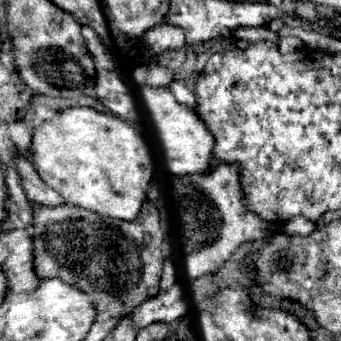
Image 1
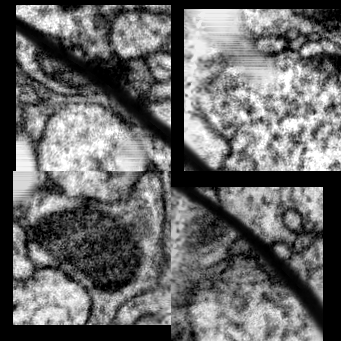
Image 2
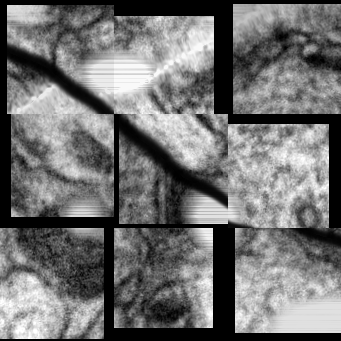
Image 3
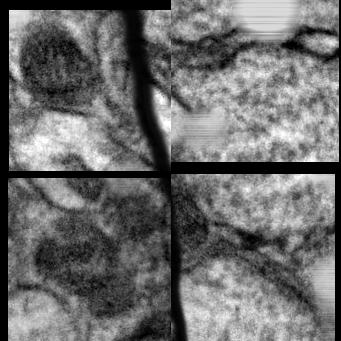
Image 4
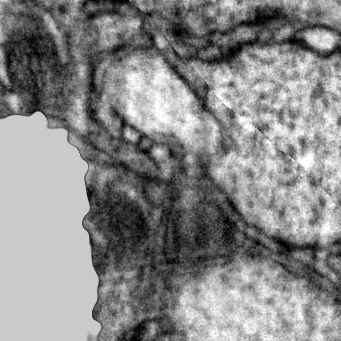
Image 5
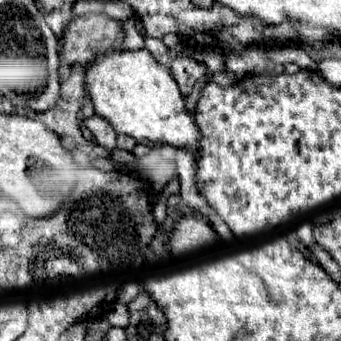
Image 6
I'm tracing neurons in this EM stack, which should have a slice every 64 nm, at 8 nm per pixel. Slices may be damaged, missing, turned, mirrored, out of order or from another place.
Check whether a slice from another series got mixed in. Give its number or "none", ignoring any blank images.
none

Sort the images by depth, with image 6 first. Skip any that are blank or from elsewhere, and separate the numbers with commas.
6, 5, 4, 3, 2, 1

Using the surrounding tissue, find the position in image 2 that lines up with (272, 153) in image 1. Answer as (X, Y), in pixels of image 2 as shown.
(286, 164)

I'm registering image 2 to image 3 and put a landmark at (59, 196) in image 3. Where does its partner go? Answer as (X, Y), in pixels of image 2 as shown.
(52, 209)

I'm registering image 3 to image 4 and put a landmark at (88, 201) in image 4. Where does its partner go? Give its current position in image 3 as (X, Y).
(89, 170)

